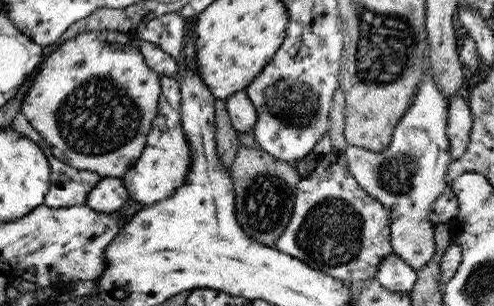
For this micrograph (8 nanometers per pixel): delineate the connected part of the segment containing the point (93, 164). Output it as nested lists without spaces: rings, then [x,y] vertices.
[[[134,32],[79,33],[59,43],[39,65],[41,70],[31,82],[20,113],[40,131],[51,153],[63,163],[102,177],[122,178],[146,148],[163,93],[160,76],[148,66]]]

